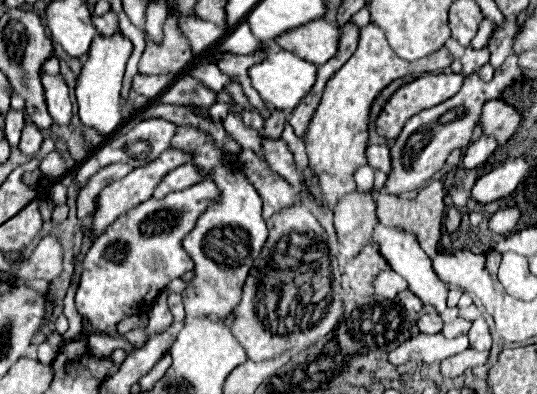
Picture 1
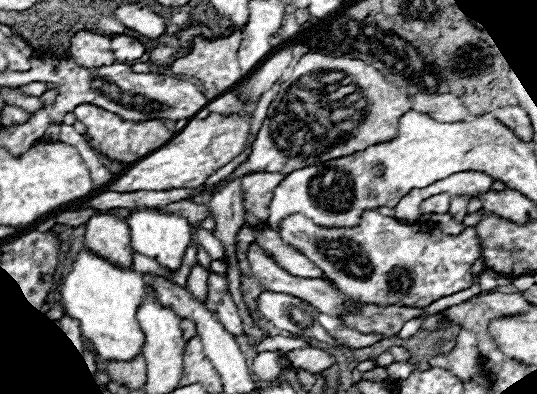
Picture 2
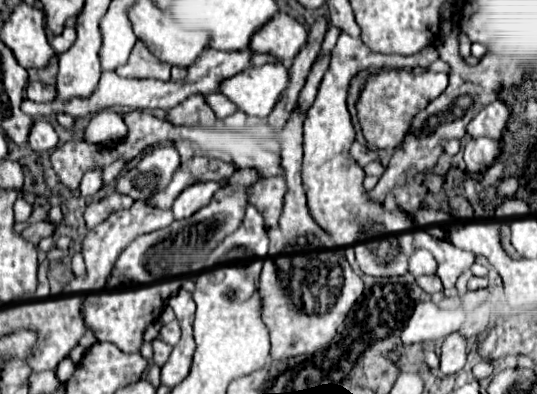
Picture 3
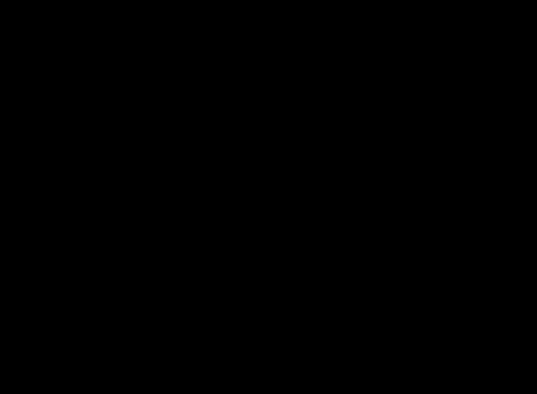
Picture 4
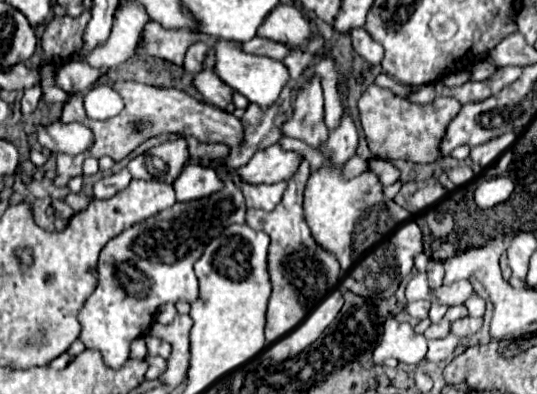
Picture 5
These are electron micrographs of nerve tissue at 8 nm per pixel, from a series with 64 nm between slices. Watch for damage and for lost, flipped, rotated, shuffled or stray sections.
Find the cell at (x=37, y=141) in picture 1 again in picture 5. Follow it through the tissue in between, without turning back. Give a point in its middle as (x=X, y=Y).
(x=1, y=155)

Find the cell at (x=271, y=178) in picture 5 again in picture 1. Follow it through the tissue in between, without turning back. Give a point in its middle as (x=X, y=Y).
(x=134, y=259)

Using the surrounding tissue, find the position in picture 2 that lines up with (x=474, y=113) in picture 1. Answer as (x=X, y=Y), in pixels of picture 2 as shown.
(x=94, y=75)

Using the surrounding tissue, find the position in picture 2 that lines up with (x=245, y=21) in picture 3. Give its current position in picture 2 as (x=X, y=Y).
(x=112, y=293)

